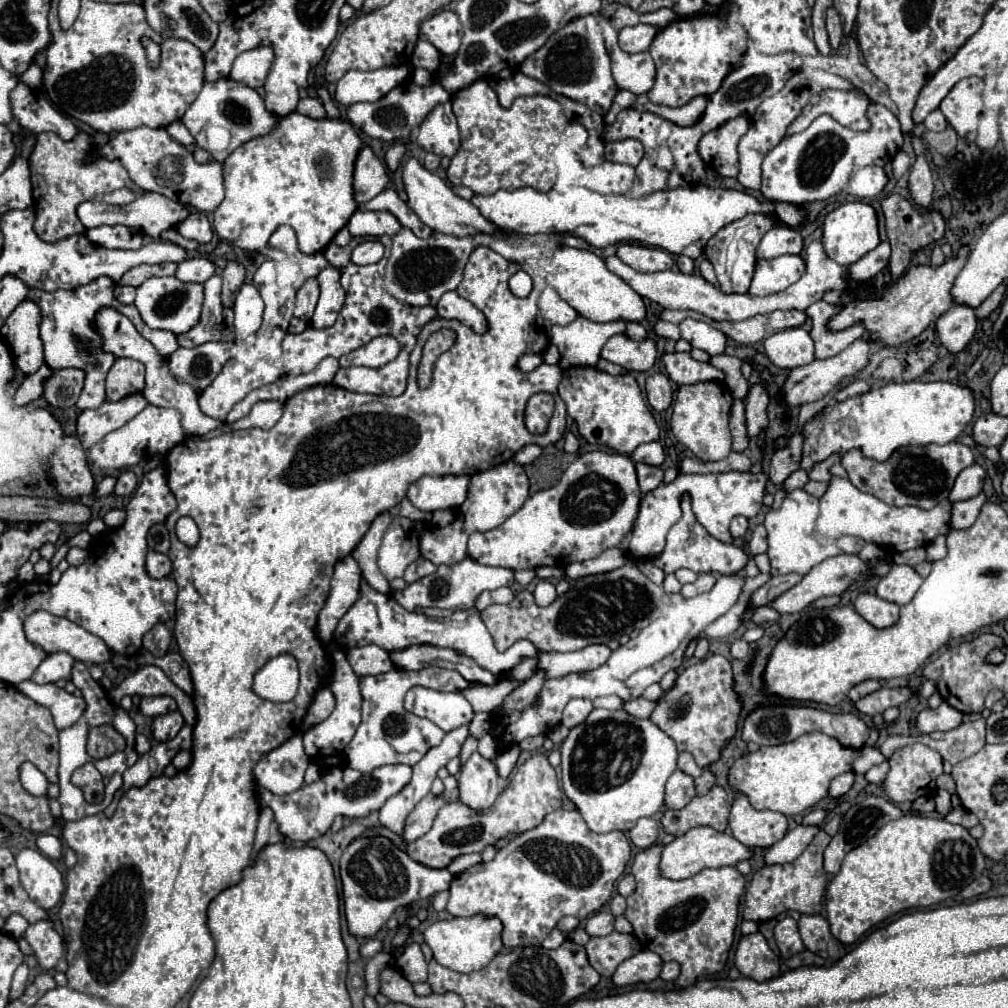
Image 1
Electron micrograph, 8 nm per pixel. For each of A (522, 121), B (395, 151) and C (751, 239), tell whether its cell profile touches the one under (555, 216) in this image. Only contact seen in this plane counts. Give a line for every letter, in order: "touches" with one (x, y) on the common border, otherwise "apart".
A: touches (507, 190)
B: apart
C: touches (742, 218)

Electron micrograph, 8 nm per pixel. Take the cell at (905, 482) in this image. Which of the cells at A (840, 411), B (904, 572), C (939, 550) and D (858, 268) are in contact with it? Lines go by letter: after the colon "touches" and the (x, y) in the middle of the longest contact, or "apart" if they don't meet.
A: touches (895, 449)
B: apart
C: apart
D: apart

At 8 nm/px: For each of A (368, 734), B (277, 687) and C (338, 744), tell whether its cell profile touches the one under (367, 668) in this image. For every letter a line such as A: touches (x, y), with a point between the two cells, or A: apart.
A: touches (376, 674)
B: apart
C: touches (350, 665)

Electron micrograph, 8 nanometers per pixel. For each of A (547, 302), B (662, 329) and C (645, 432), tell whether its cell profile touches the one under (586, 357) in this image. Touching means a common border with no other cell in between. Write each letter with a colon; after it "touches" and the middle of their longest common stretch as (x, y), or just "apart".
A: touches (562, 325)
B: apart
C: touches (579, 365)

